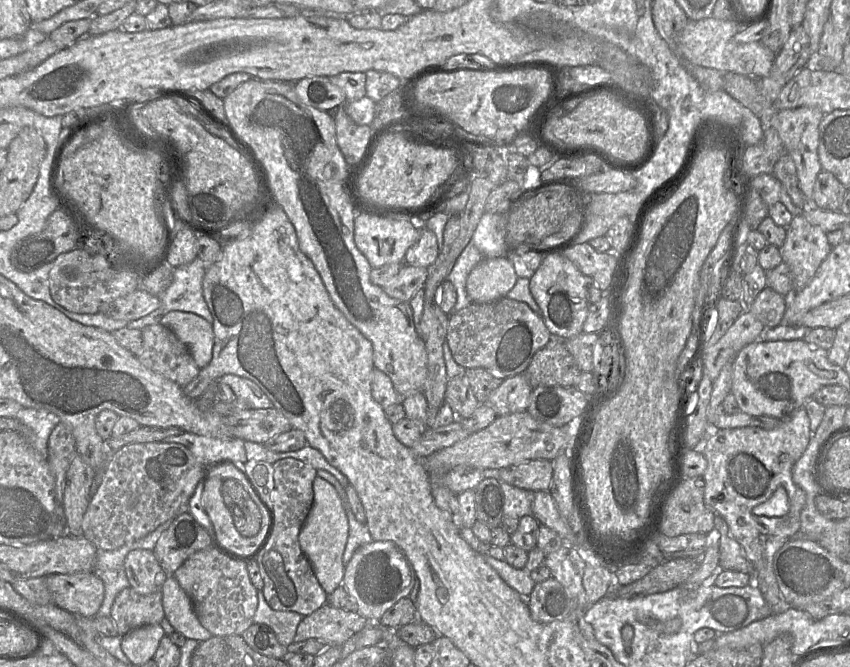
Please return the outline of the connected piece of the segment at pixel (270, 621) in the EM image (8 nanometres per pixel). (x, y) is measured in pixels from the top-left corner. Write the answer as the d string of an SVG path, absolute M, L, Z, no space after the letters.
M263 589L258 590L257 593L258 606L253 622L267 625L273 630L283 646L289 646L294 642L297 628L305 616L293 611L273 610L264 597Z

